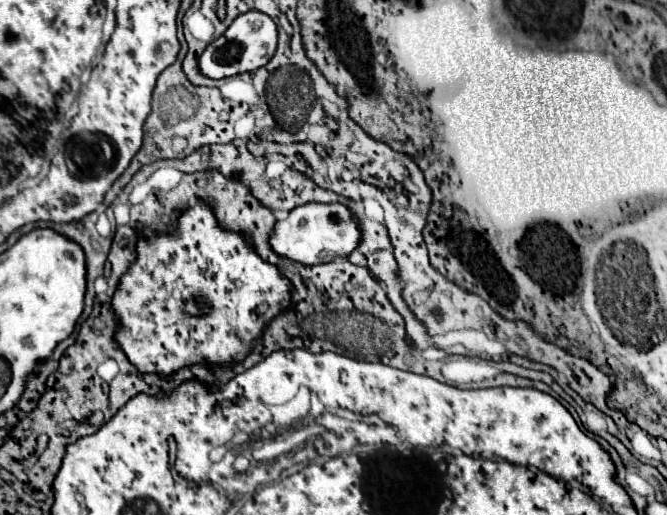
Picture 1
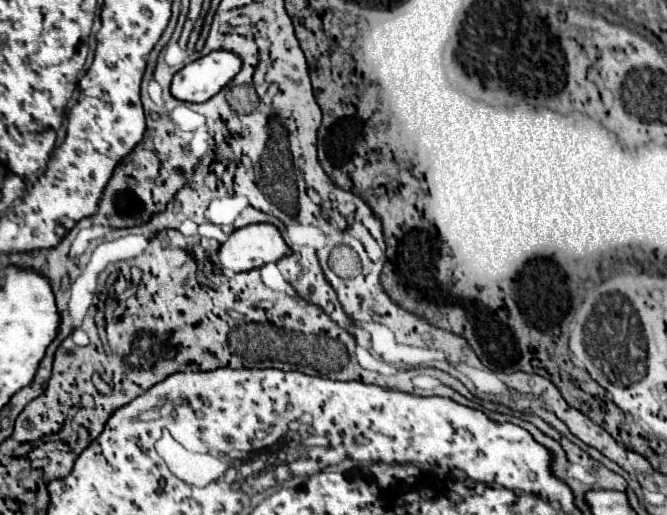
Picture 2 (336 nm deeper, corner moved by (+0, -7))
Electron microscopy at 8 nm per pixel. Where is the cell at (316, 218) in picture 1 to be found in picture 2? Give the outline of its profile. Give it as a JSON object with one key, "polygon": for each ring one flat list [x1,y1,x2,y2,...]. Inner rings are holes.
{"polygon":[[251,224,229,234,217,250,217,260,233,272,247,272,291,254,279,230,271,224]]}

